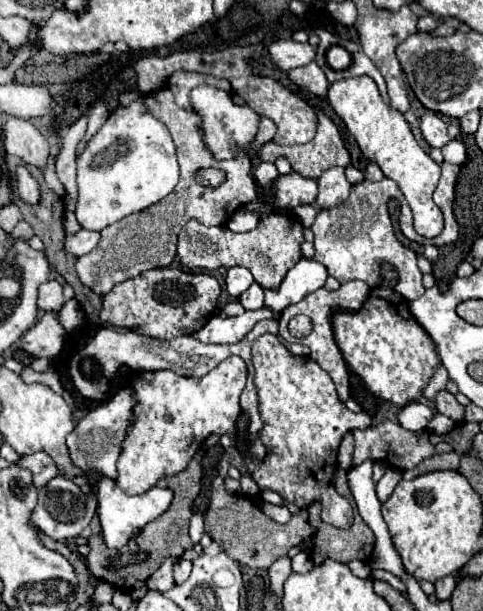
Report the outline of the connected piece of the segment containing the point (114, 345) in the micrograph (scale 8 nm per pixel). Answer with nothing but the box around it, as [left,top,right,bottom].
[69,318,279,436]

